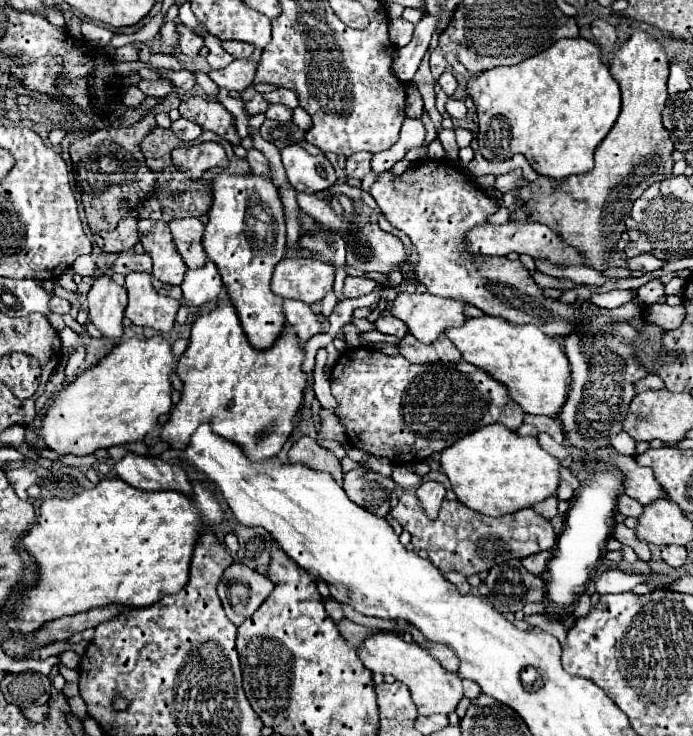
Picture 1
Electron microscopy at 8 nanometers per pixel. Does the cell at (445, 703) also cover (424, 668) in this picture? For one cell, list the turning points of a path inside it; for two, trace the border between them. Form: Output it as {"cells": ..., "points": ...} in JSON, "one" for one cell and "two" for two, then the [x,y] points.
{"cells":"one","points":[[430,687]]}

